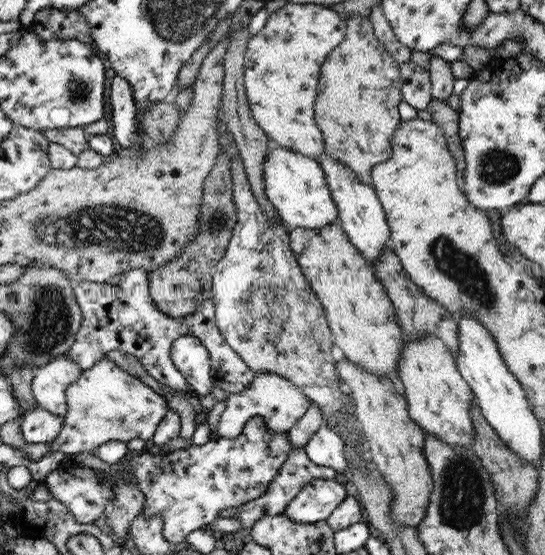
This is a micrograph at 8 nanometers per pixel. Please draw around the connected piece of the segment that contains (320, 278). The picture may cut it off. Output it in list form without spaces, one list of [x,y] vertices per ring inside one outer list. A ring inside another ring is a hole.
[[[332,222],[318,230],[292,229],[289,232],[289,238],[292,252],[300,264],[302,274],[308,280],[324,308],[328,326],[334,337],[334,345],[344,352],[344,357],[352,365],[358,366],[369,374],[397,381],[399,363],[405,348],[405,335],[402,327],[398,324],[394,305],[387,295],[384,285],[375,275],[374,268],[366,262],[366,258],[350,242],[338,222]]]

